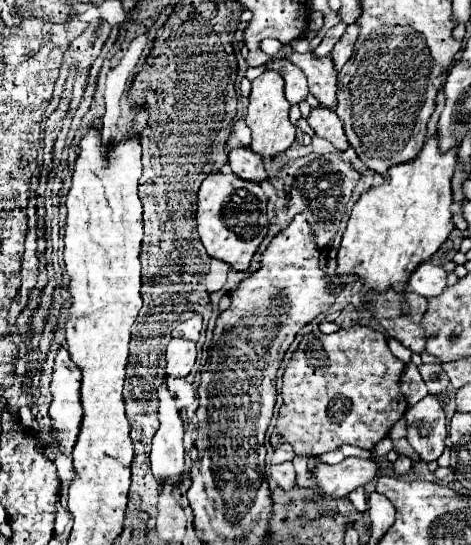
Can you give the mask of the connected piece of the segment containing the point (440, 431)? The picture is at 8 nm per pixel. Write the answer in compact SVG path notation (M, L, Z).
M426 395L422 401L418 401L416 405L412 405L406 411L406 421L408 421L408 443L416 449L416 453L424 459L424 461L436 461L442 451L444 451L444 439L448 435L446 429L446 417L444 417L444 409L442 409L442 401L436 395Z

